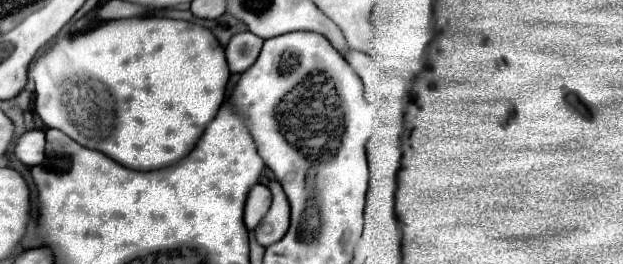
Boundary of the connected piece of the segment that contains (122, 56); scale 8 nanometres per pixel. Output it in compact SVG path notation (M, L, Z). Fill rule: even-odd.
M131 17L105 21L85 33L67 35L57 43L59 45L51 47L53 53L47 51L47 57L35 61L35 65L39 65L35 69L37 115L47 127L65 131L69 135L71 131L75 131L75 119L79 115L75 115L75 109L63 109L65 105L61 101L61 85L57 81L61 81L61 77L79 79L85 89L87 81L105 81L105 85L109 85L109 93L113 93L113 101L117 101L117 125L113 125L113 137L109 137L109 141L81 141L79 145L89 149L101 149L101 153L109 153L109 157L121 163L123 167L137 171L153 171L177 163L189 153L189 149L193 149L197 137L201 137L205 125L217 115L217 109L225 101L225 85L229 79L225 51L215 39L215 35L201 25L165 17ZM45 65L55 65L53 79L47 79L49 67Z

